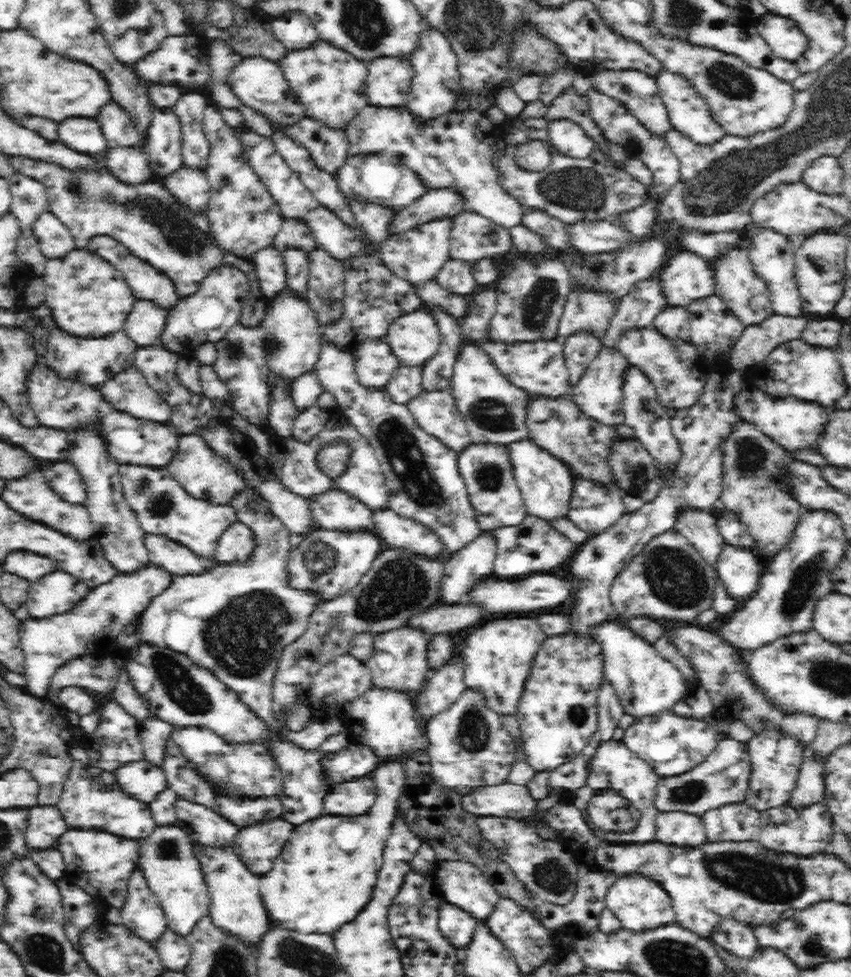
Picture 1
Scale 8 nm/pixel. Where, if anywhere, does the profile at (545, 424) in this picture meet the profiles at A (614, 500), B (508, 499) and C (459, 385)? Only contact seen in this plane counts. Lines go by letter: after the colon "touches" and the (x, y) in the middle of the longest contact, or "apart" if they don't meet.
A: touches (599, 484)
B: apart
C: touches (526, 417)

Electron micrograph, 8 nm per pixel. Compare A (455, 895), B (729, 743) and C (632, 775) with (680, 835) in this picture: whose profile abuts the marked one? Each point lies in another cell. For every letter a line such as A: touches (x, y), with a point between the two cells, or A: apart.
A: apart
B: touches (681, 809)
C: touches (655, 825)

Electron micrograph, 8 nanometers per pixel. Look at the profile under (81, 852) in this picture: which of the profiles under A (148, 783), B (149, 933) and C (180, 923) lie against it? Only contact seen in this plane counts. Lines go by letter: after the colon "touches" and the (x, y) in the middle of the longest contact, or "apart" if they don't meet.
A: apart
B: touches (126, 886)
C: touches (138, 851)

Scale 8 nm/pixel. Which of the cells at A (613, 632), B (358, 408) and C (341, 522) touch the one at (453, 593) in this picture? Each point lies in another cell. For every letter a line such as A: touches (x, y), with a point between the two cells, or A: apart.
A: apart
B: touches (467, 544)
C: apart

